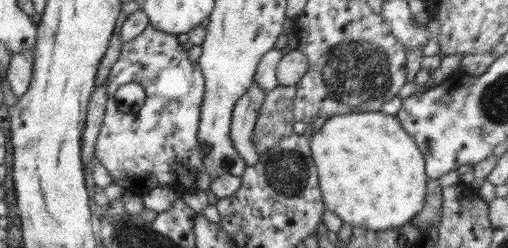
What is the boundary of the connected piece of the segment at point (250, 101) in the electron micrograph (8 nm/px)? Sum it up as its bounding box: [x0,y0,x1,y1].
[230,81,267,167]

